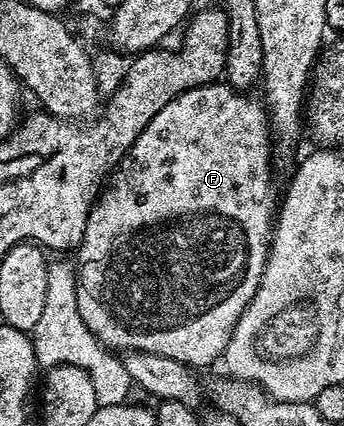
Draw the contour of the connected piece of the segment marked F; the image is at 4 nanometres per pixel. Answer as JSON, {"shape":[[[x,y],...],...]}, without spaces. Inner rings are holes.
{"shape":[[[212,83],[210,85],[198,85],[189,91],[179,93],[169,103],[165,103],[165,107],[161,107],[161,111],[157,111],[157,115],[153,115],[153,119],[149,119],[149,123],[145,127],[145,131],[141,131],[141,135],[137,135],[137,139],[133,143],[133,147],[127,152],[127,156],[119,162],[117,168],[110,174],[109,180],[106,182],[105,188],[100,192],[97,198],[97,204],[87,215],[85,223],[85,231],[83,232],[83,241],[77,250],[79,256],[78,269],[75,275],[77,279],[77,311],[81,311],[81,319],[85,319],[85,327],[89,327],[89,331],[93,331],[93,335],[111,351],[130,351],[132,353],[152,353],[153,355],[165,355],[169,359],[181,362],[182,365],[188,367],[196,367],[195,365],[211,365],[220,360],[225,351],[225,347],[229,343],[229,339],[233,335],[233,327],[237,323],[237,319],[241,319],[241,315],[245,311],[245,307],[253,299],[253,295],[259,286],[259,280],[263,274],[263,268],[267,265],[267,256],[269,254],[269,240],[273,235],[273,207],[271,211],[271,157],[273,158],[273,134],[269,124],[267,111],[262,100],[259,101],[255,97],[247,97],[246,92],[231,88],[226,83]]]}

